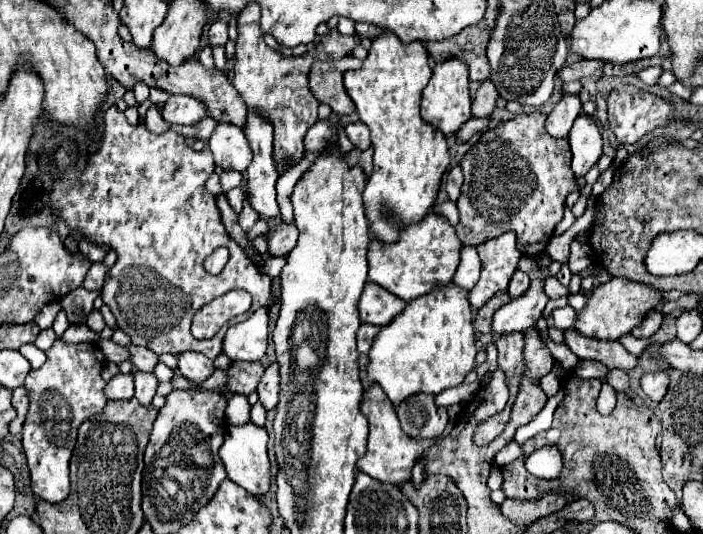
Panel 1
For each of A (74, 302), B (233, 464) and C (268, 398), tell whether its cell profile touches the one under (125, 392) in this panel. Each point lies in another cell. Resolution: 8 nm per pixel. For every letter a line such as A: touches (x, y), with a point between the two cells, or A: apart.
A: apart
B: apart
C: apart

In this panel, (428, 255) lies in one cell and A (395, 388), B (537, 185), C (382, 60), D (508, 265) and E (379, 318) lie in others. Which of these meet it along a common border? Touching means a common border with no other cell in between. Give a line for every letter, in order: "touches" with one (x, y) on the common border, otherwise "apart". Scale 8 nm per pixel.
A: touches (430, 291)
B: touches (457, 236)
C: touches (400, 231)
D: apart
E: touches (388, 291)

